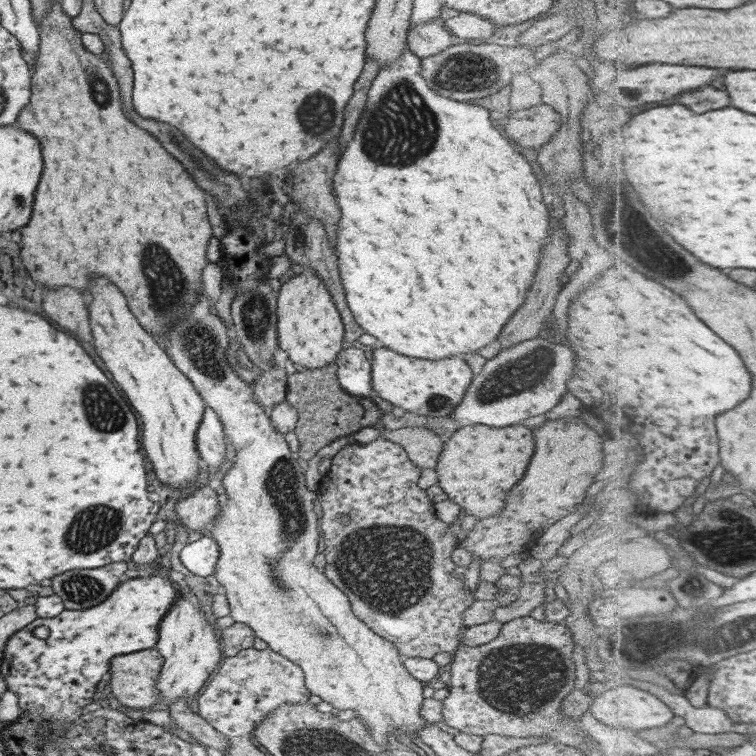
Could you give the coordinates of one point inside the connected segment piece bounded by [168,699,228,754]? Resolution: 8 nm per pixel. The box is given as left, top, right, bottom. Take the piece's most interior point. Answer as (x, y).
(179, 713)

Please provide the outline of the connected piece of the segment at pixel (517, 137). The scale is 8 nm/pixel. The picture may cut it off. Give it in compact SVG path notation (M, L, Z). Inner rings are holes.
M539 104L513 112L513 116L503 121L503 136L513 140L521 148L535 150L547 144L551 135L555 134L560 125L559 114L548 105Z

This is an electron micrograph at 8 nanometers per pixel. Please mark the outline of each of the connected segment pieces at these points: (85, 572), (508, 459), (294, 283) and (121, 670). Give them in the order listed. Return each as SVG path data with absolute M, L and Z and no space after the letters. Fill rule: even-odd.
M110 562L100 568L67 570L51 578L53 594L61 598L63 609L85 610L101 600L127 577L126 562Z
M510 423L501 428L480 424L457 428L442 444L435 463L439 488L442 488L447 499L476 520L495 516L503 506L505 492L523 476L523 470L531 458L531 432L527 427Z
M312 268L303 269L281 285L276 295L275 312L276 345L291 362L315 369L336 361L337 354L345 346L343 323L332 297Z
M153 646L151 648L137 651L135 654L127 656L117 655L109 661L109 692L111 696L117 699L123 707L130 709L149 710L155 704L159 704L161 698L158 698L156 689L156 678L160 674L162 656Z

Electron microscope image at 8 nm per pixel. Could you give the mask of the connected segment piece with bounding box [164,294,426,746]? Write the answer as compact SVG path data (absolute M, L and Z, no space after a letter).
M199 294L197 296L197 302L195 306L189 310L189 316L179 320L175 326L172 326L167 332L167 338L164 340L164 352L167 354L169 361L173 363L173 366L185 375L187 380L191 381L193 388L197 391L197 394L201 397L205 406L211 408L213 412L219 417L219 422L222 424L222 429L226 438L227 448L230 453L233 454L231 458L231 464L229 469L223 474L221 478L221 486L223 486L224 493L226 494L227 500L225 504L219 507L218 515L212 522L209 529L209 536L217 543L219 551L219 560L215 562L215 570L213 570L213 578L217 580L217 583L221 585L220 589L225 591L225 598L229 605L229 616L237 623L245 624L254 633L254 636L259 640L267 643L267 646L278 655L284 656L287 660L290 660L293 664L296 664L304 674L304 685L307 691L313 696L318 696L321 701L329 703L335 710L353 710L354 718L360 719L360 721L366 726L366 730L370 734L371 740L374 740L375 744L384 746L388 742L386 736L395 734L397 730L403 732L403 734L409 734L409 732L415 732L419 736L419 730L424 727L426 722L421 718L419 710L423 699L422 686L425 684L421 681L415 680L405 669L402 664L402 658L398 655L395 645L391 644L387 640L380 638L376 633L373 633L361 620L358 620L352 613L349 607L349 600L345 594L341 594L341 590L337 590L329 580L325 580L325 576L321 572L315 570L315 566L311 564L313 556L317 554L315 548L317 546L317 516L313 512L313 501L317 498L315 491L309 491L305 487L303 473L305 468L297 466L296 454L289 451L289 446L285 443L283 435L276 431L276 428L272 425L270 417L265 414L262 406L256 401L252 385L239 379L237 374L229 367L227 360L225 359L225 350L227 350L227 344L231 339L232 333L227 329L225 323L221 321L219 317L209 311L209 300L205 294Z

